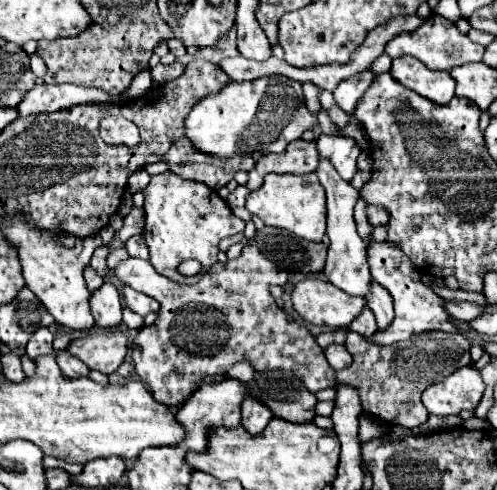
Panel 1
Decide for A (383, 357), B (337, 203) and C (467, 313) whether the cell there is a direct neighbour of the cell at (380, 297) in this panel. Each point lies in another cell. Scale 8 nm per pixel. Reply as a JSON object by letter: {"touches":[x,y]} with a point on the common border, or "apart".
{"A":"apart","B":{"touches":[368,289]},"C":"apart"}

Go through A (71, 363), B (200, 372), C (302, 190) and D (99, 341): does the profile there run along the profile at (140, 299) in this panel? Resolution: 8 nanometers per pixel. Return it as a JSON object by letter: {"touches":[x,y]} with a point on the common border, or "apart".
{"A":"apart","B":{"touches":[146,294]},"C":"apart","D":"apart"}

